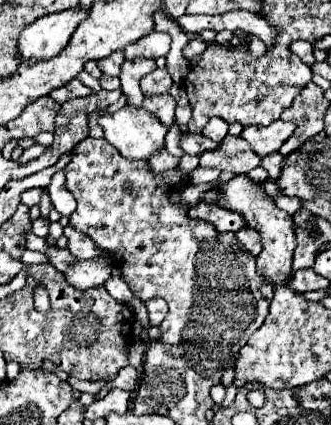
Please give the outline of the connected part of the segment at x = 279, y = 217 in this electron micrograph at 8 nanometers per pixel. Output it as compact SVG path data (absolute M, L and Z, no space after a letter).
M245 174L235 176L233 180L221 184L219 190L221 190L219 206L235 210L235 212L241 212L241 216L247 222L247 226L249 228L257 228L257 232L261 234L263 250L257 256L257 272L273 288L275 286L289 286L289 280L293 278L293 274L291 274L291 258L293 258L293 250L295 250L295 232L293 232L291 216L287 212L279 210L275 206L275 202L271 200L271 196L267 196L259 188L259 184L253 184Z

